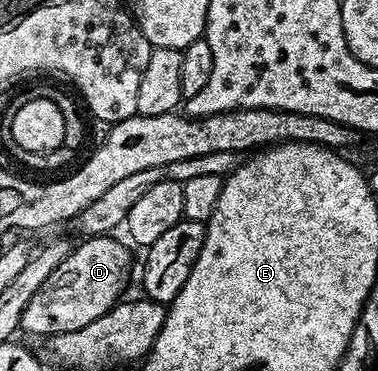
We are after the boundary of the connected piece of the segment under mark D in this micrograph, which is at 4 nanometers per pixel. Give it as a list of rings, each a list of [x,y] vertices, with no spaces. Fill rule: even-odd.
[[[111,234],[94,235],[69,250],[66,261],[62,261],[62,265],[58,265],[58,269],[54,269],[54,273],[42,281],[42,289],[30,297],[30,305],[26,305],[26,313],[22,313],[20,322],[25,332],[28,330],[32,335],[45,337],[70,333],[90,325],[90,321],[98,321],[98,317],[121,302],[125,294],[124,282],[132,267],[132,255],[112,238],[116,237]]]

